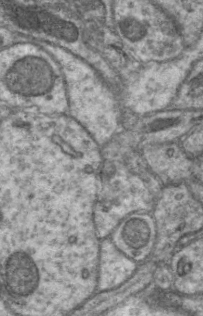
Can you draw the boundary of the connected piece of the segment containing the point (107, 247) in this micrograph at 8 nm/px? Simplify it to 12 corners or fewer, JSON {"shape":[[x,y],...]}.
{"shape":[[101,239],[96,291],[119,287],[139,264]]}

